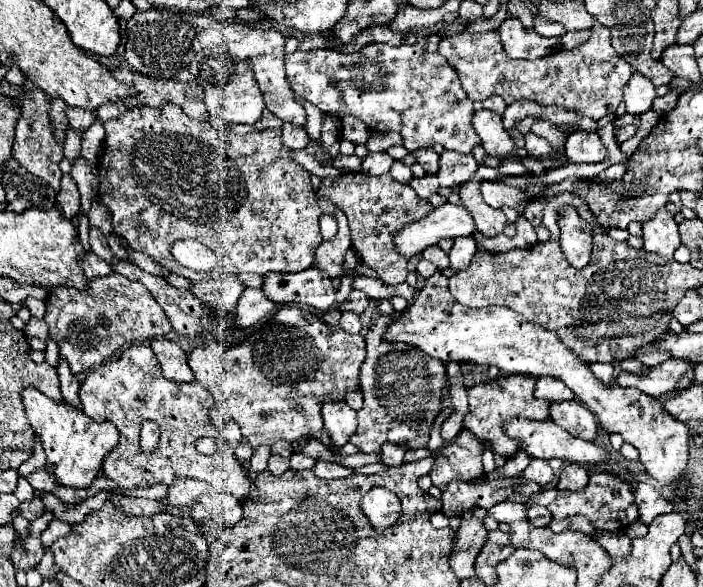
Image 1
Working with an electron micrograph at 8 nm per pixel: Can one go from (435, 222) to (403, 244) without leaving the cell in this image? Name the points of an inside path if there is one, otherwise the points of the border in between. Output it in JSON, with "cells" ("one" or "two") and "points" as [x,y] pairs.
{"cells":"one","points":[[420,234]]}

